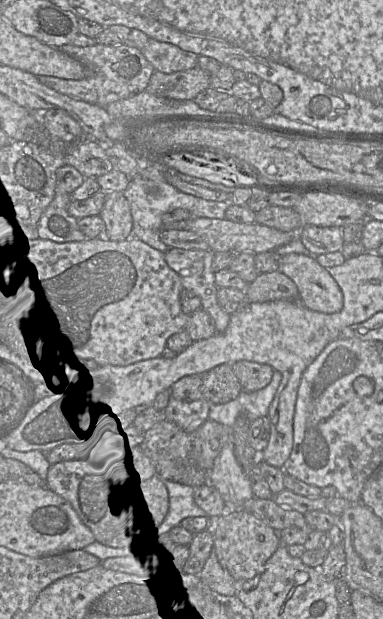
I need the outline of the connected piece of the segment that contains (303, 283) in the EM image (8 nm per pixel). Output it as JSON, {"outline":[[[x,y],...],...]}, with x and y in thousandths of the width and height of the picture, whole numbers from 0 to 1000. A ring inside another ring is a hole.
{"outline":[[[755,409],[731,417],[728,436],[770,457],[799,498],[851,507],[896,498],[888,464],[825,417]]]}

